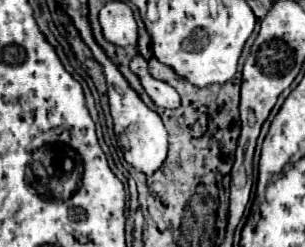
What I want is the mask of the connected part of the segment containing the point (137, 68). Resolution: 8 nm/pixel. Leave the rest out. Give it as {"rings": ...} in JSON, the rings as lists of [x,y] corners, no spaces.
{"rings":[[[135,56],[135,58],[131,60],[129,68],[131,68],[131,72],[133,72],[133,74],[137,74],[137,76],[139,76],[139,80],[151,78],[151,74],[147,72],[147,60],[145,60],[145,58],[141,58],[141,56]]]}

